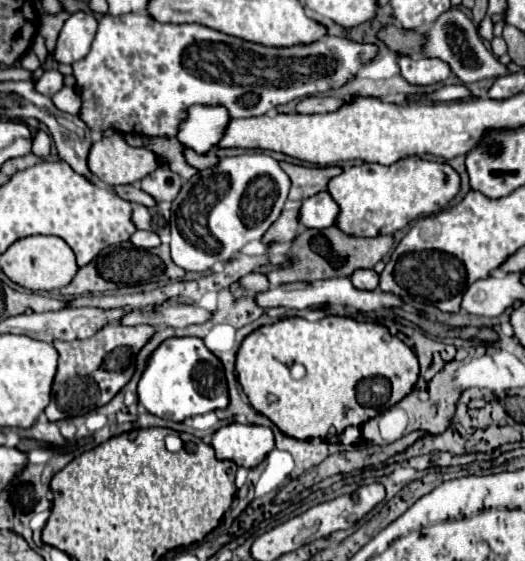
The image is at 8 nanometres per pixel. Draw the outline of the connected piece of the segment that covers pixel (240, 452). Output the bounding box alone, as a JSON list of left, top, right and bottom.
[211,422,275,470]

